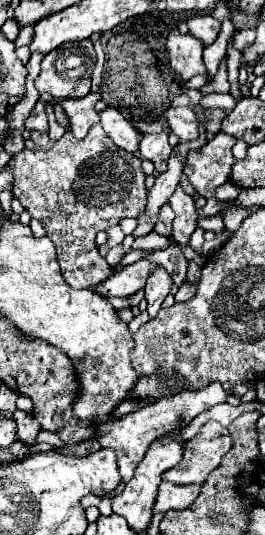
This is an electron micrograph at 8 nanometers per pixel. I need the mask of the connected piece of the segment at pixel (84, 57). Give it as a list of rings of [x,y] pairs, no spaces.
[[[89,39],[79,43],[63,43],[63,47],[57,47],[55,51],[43,57],[41,73],[35,79],[35,87],[39,89],[41,95],[47,93],[53,99],[81,99],[91,91],[91,75],[93,75],[95,63],[97,63],[97,55]]]

